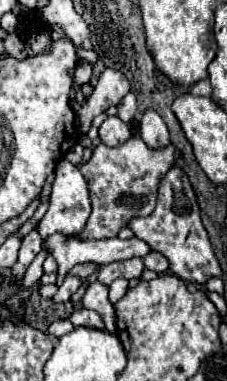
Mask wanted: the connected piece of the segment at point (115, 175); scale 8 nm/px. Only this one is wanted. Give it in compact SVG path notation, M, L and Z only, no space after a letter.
M130 136L124 144L118 144L114 148L98 144L90 162L80 166L80 172L88 182L92 200L92 214L86 224L86 232L82 232L82 238L114 238L124 226L128 226L130 218L148 216L156 204L158 184L174 164L174 152L176 148L172 142L164 148L154 150L140 136Z

